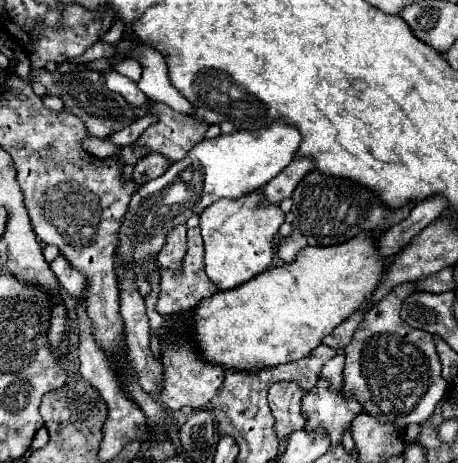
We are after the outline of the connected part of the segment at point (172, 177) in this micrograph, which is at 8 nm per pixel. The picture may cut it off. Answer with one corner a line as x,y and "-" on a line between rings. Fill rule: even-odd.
276,120
260,130
238,130
220,134
212,140
198,142
184,160
174,162
168,172
138,188
132,196
128,214
120,226
120,244
116,254
116,274
122,276
126,268
134,268
136,284
142,296
148,296
150,284
142,272
146,258
156,256
166,242
172,226
184,224
192,214
202,214
212,202
220,198
242,198
254,190
264,188
276,174
280,174
296,156
302,136
292,124

